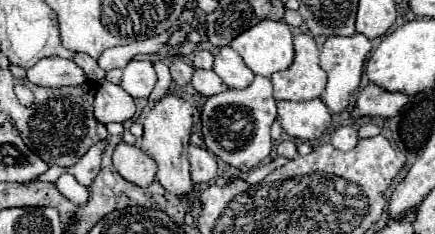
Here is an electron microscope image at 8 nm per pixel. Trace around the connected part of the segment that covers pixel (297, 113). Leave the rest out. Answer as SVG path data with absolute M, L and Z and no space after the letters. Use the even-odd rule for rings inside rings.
M314 98L308 102L278 102L278 120L288 136L300 140L318 140L332 122L332 114L322 102Z

